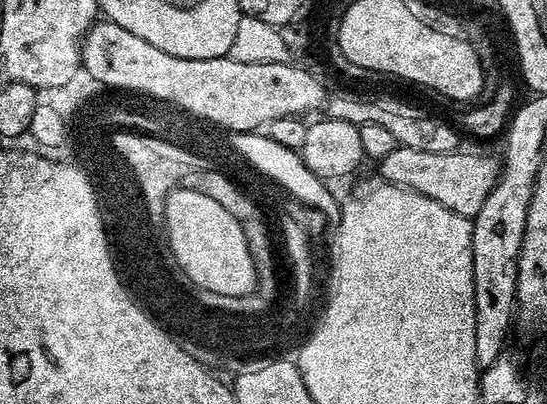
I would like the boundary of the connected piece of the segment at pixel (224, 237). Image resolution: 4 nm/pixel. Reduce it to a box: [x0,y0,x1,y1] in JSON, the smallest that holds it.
[164,185,254,295]

